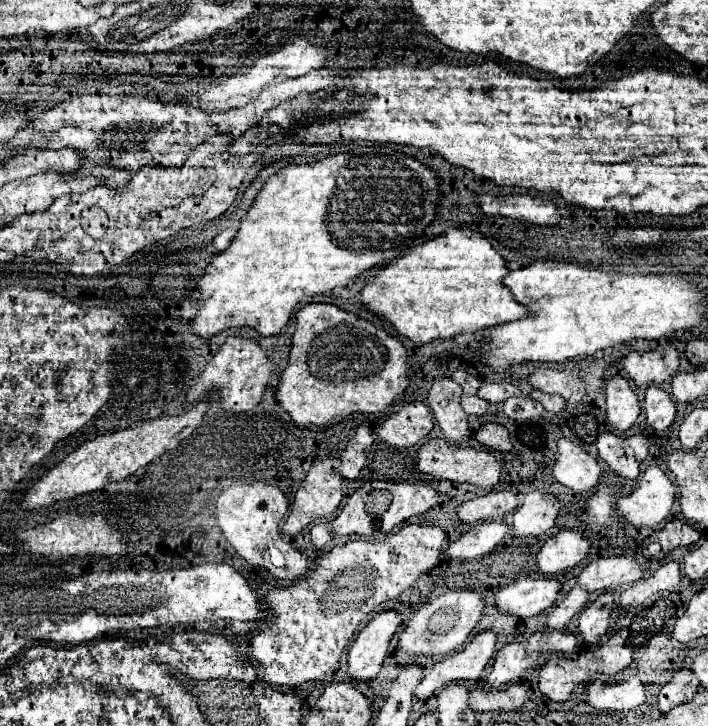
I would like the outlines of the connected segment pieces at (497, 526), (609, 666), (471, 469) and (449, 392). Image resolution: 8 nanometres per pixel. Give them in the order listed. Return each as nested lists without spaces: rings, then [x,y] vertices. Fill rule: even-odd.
[[[502,522],[474,524],[474,528],[462,534],[456,542],[448,544],[448,548],[444,550],[444,556],[454,560],[472,560],[472,558],[484,556],[504,540],[506,532],[508,528]]]
[[[604,644],[604,646],[598,646],[594,650],[588,650],[586,654],[580,654],[578,658],[560,658],[560,656],[550,656],[550,660],[540,668],[540,682],[538,682],[538,688],[540,692],[550,698],[552,702],[566,702],[570,700],[570,696],[574,694],[574,690],[578,686],[582,686],[584,682],[592,680],[594,676],[598,674],[616,674],[624,668],[630,666],[632,662],[632,652],[634,648],[630,646],[620,646],[620,644]]]
[[[432,438],[430,442],[422,444],[418,450],[418,470],[430,474],[434,478],[444,478],[452,482],[470,482],[480,484],[482,488],[492,488],[498,484],[500,478],[500,464],[488,450],[476,450],[468,446],[452,444],[444,438]]]
[[[436,378],[428,394],[428,406],[442,428],[444,436],[452,442],[462,440],[468,434],[468,416],[460,406],[462,388],[452,378]]]

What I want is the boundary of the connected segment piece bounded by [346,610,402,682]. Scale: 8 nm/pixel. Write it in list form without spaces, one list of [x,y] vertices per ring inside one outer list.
[[[388,610],[378,614],[368,622],[364,630],[358,632],[356,640],[348,648],[348,676],[358,682],[368,682],[380,672],[384,656],[392,636],[396,634],[402,618],[398,612]]]

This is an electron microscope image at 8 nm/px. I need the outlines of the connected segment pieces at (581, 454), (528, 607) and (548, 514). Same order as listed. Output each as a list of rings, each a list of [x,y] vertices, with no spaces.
[[[560,438],[552,476],[566,488],[584,492],[584,490],[590,490],[596,486],[596,482],[600,478],[600,466],[580,446],[572,444],[566,438]]]
[[[520,578],[494,592],[494,608],[516,618],[532,618],[556,602],[558,590],[560,582],[554,578]]]
[[[532,490],[510,516],[510,530],[516,536],[542,536],[556,526],[560,502],[542,490]]]

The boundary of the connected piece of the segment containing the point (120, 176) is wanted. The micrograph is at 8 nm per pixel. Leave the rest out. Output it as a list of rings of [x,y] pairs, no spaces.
[[[116,168],[116,170],[100,170],[100,174],[108,182],[108,186],[114,188],[114,190],[122,188],[130,180],[130,176],[132,176],[128,170],[122,170],[122,168]]]

